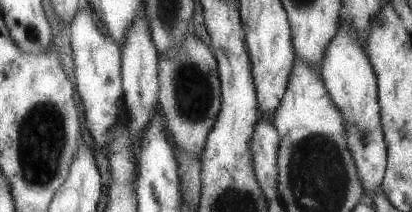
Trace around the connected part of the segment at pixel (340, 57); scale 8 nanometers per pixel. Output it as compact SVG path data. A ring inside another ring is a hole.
M338 22L338 31L329 41L320 60L320 77L326 93L339 109L344 122L345 144L351 153L356 175L365 193L375 193L386 167L386 144L378 113L376 78L356 31Z

